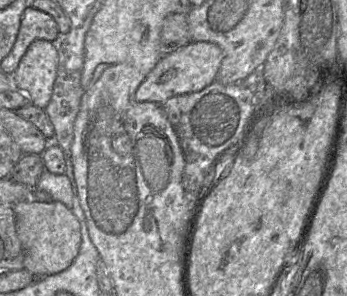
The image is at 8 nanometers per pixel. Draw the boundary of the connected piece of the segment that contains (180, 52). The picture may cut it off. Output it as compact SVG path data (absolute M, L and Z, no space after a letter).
M190 42L186 46L162 56L135 91L137 102L162 104L176 95L198 92L216 80L223 52L210 42Z

